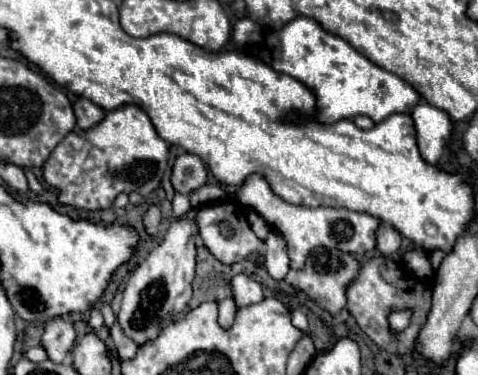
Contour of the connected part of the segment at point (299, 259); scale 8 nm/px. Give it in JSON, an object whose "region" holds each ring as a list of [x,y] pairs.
{"region":[[[250,175],[236,191],[236,199],[242,205],[252,205],[276,231],[280,231],[288,241],[290,267],[304,267],[306,255],[314,247],[330,247],[340,249],[352,255],[366,255],[376,247],[376,231],[380,227],[380,219],[368,213],[356,213],[350,209],[332,209],[332,207],[300,207],[286,203],[282,197],[274,195],[270,183],[262,175]]]}

